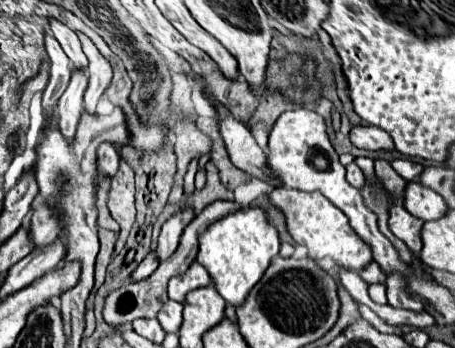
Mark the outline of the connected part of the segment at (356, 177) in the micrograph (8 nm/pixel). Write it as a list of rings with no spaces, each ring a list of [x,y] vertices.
[[[349,163],[345,169],[347,169],[347,181],[349,181],[355,189],[361,189],[361,187],[365,185],[365,177],[363,177],[361,169],[359,169],[355,163]]]

